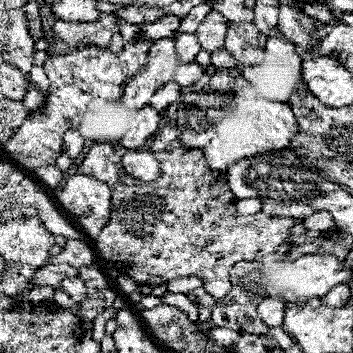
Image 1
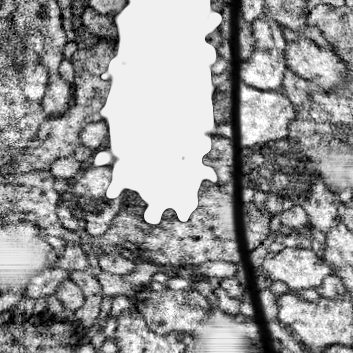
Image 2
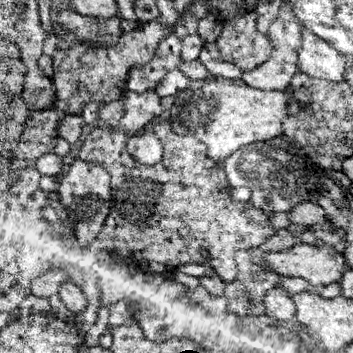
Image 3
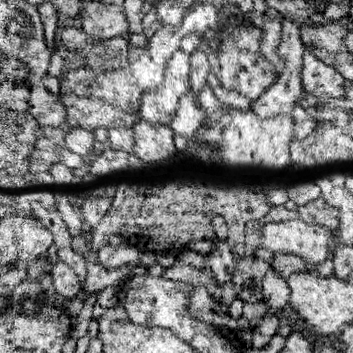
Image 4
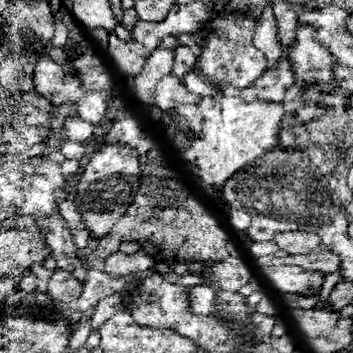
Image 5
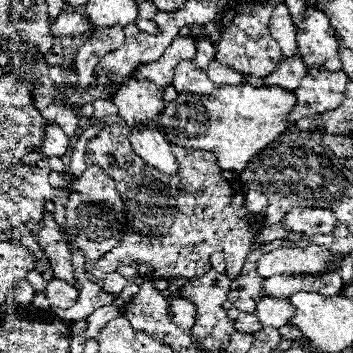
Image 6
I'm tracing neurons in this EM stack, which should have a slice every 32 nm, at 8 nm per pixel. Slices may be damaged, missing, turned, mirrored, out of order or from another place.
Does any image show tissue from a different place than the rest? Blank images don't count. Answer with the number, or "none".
none

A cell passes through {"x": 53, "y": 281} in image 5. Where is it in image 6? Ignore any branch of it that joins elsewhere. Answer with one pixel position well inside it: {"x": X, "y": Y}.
{"x": 62, "y": 295}

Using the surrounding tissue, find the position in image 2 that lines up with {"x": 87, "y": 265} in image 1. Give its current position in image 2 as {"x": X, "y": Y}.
{"x": 81, "y": 271}

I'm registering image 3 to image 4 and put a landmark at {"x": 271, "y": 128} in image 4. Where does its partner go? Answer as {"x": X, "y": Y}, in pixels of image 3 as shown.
{"x": 262, "y": 99}

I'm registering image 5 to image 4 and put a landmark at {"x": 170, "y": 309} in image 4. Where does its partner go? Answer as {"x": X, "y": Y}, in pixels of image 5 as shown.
{"x": 177, "y": 309}

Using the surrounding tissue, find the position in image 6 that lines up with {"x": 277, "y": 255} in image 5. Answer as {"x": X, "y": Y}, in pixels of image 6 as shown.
{"x": 295, "y": 236}

